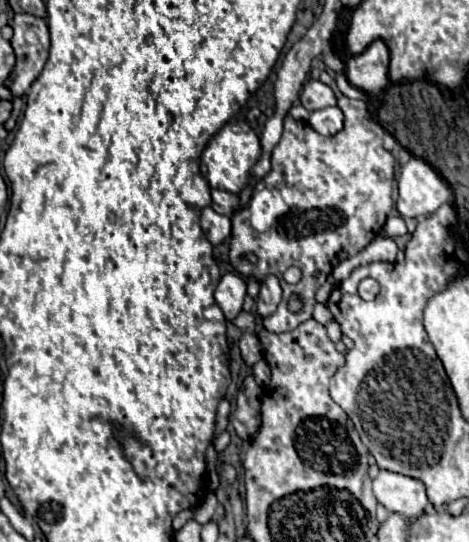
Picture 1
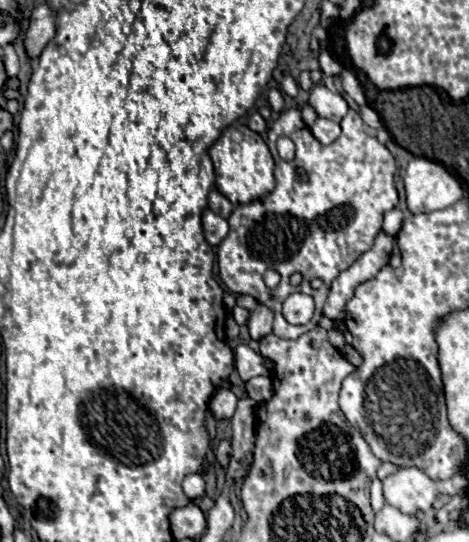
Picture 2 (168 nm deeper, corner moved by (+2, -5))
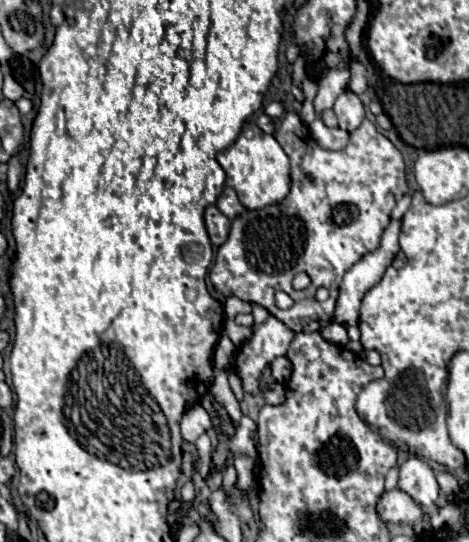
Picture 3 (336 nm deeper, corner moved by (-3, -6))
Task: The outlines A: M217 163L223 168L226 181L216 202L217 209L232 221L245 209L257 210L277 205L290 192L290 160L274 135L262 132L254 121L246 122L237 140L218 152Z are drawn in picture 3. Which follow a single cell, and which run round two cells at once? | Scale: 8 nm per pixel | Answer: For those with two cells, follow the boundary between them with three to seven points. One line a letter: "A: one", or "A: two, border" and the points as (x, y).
A: two, border (225, 185), (229, 185), (233, 189), (240, 203), (245, 208)

